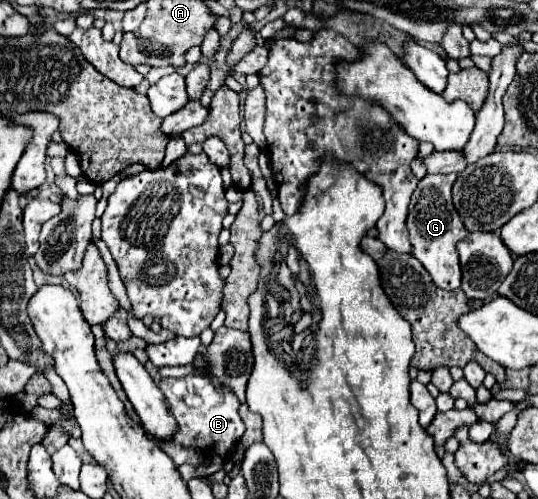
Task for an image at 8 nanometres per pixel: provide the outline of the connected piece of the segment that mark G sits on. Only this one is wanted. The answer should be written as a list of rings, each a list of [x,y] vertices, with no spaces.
[[[426,174],[410,202],[410,214],[408,214],[408,232],[410,232],[410,242],[414,246],[414,256],[424,264],[424,268],[430,272],[434,284],[444,290],[456,290],[460,288],[460,260],[456,254],[456,244],[462,240],[468,230],[462,224],[458,212],[454,210],[452,204],[452,184],[456,180],[456,174]]]

